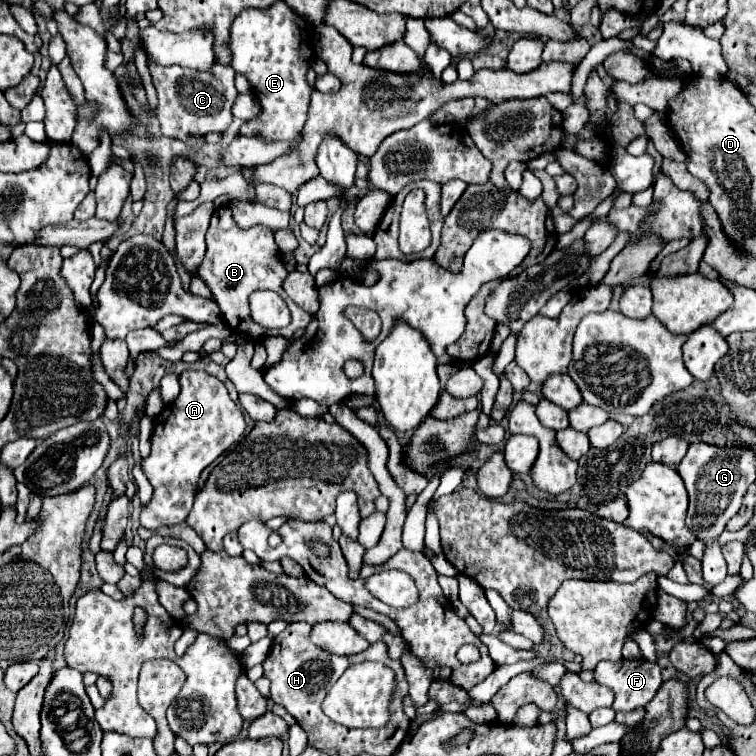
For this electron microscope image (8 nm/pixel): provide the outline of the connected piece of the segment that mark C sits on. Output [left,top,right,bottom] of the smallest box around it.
[150,63,238,153]

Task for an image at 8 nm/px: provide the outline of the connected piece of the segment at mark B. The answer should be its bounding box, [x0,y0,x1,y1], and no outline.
[196,207,312,341]

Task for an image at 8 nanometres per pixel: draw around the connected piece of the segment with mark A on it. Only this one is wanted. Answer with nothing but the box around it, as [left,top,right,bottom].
[140,369,246,531]

